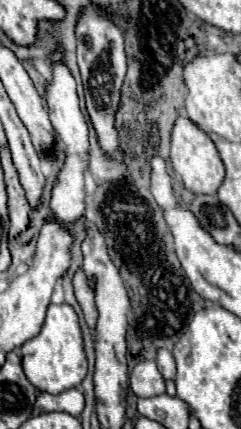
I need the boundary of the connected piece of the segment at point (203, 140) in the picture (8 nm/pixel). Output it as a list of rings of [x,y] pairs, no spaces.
[[[178,116],[172,128],[170,142],[170,162],[180,174],[184,186],[194,194],[216,194],[216,188],[220,188],[224,180],[224,164],[210,136],[202,128],[198,128],[190,118]]]

